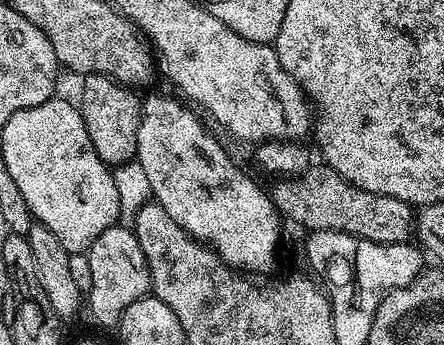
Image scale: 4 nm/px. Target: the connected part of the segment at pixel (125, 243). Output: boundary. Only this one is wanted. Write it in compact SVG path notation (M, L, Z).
M116 225L105 229L97 241L88 247L85 254L89 261L89 270L93 276L93 285L86 292L85 303L91 307L91 315L103 327L118 328L121 317L133 301L148 298L151 291L151 270L145 261L141 241L134 230L127 225Z

